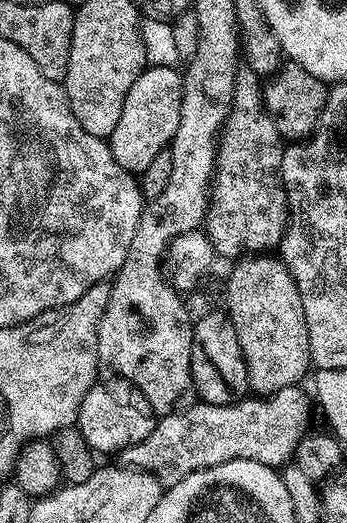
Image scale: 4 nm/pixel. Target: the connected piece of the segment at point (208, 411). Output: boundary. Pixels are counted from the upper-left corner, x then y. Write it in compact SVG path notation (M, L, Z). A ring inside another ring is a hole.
M296 385L281 389L269 396L240 398L229 405L215 406L197 401L188 410L162 416L157 424L152 426L149 437L132 448L132 454L143 451L143 447L151 447L155 455L159 451L191 451L191 463L199 463L199 471L211 468L213 465L224 464L225 461L243 459L255 463L269 465L276 469L282 468L294 456L299 443L308 434L307 422L311 419L312 400L302 391L302 386Z

